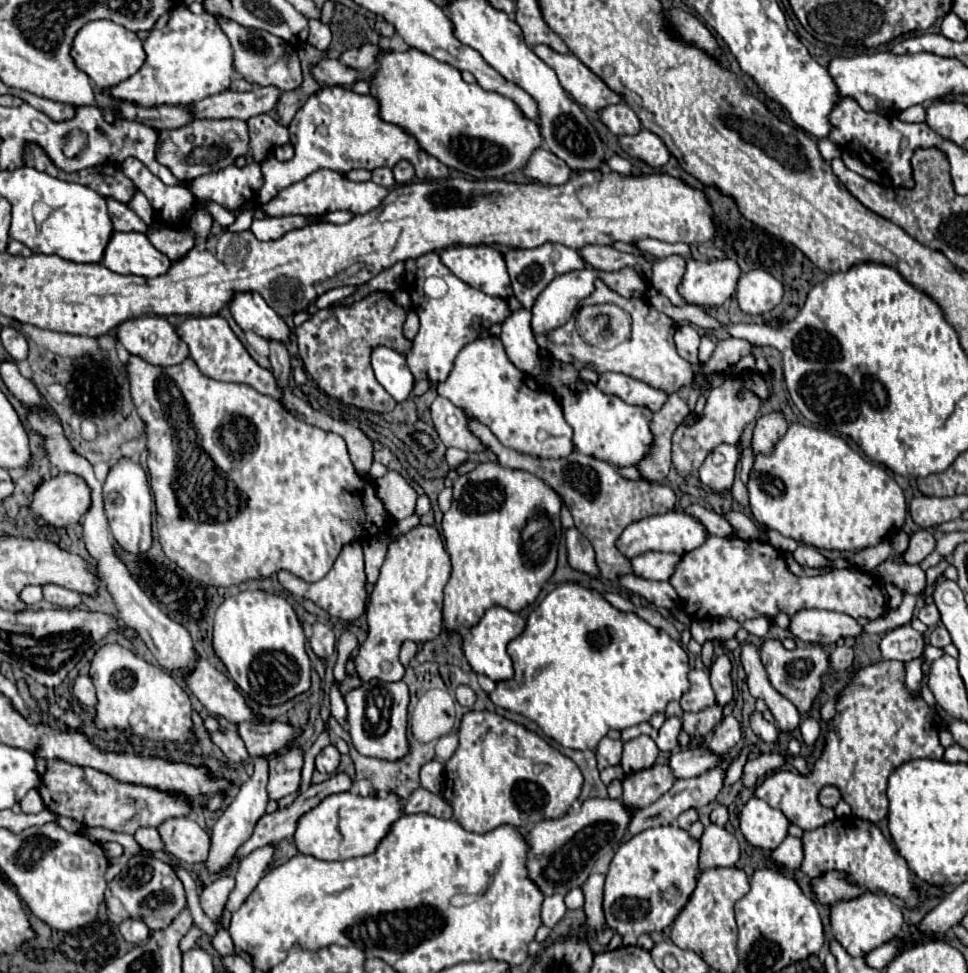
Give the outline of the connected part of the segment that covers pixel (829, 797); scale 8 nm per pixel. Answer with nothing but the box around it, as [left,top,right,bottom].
[819,785,841,807]

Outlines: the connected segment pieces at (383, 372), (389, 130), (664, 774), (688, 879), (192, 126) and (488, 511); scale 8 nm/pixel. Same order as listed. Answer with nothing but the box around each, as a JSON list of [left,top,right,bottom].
[[371,347,415,403],[257,87,449,203],[623,765,677,811],[605,825,699,937],[159,119,249,181],[441,463,561,631]]

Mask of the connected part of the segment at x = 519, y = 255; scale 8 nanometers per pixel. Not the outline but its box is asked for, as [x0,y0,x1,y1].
[505,243,585,309]

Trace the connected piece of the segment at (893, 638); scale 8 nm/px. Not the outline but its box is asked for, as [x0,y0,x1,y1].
[879,625,925,661]

